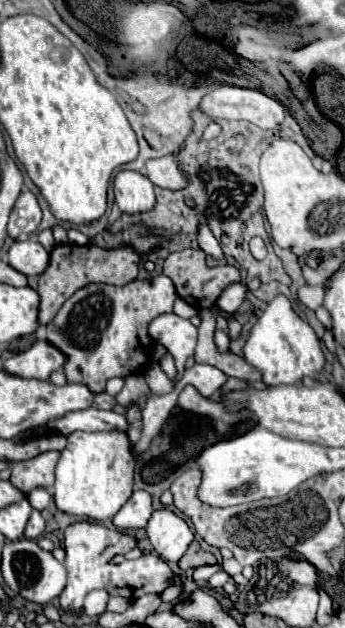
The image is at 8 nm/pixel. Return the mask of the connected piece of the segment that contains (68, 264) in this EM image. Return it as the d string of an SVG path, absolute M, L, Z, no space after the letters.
M57 245L51 251L51 261L49 267L41 273L39 277L39 325L47 325L53 321L53 317L57 315L57 311L61 309L61 305L81 287L91 285L91 283L107 283L107 285L127 285L131 281L137 279L137 271L139 271L139 261L141 257L129 249L111 249L105 251L97 245L87 245L87 247L79 247L79 245Z

